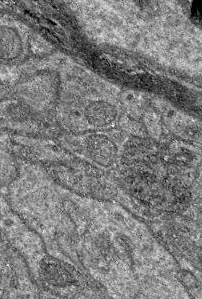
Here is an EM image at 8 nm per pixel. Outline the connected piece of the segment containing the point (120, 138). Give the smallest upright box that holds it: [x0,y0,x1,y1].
[56,127,131,172]

